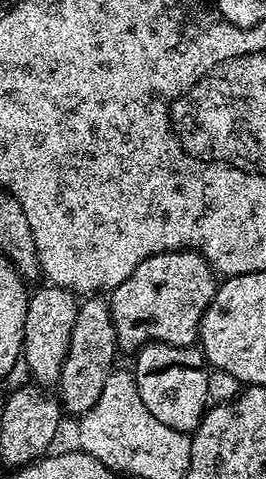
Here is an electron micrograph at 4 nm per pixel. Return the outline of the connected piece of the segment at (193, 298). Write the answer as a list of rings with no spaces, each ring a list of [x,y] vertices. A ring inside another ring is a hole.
[[[169,250],[163,254],[148,256],[134,269],[132,276],[124,280],[124,284],[109,291],[108,301],[118,341],[117,349],[137,352],[143,346],[149,346],[151,342],[163,342],[169,346],[195,345],[198,342],[198,329],[202,317],[208,304],[212,304],[212,296],[217,292],[219,285],[214,269],[207,264],[202,254],[197,254],[194,250]]]

